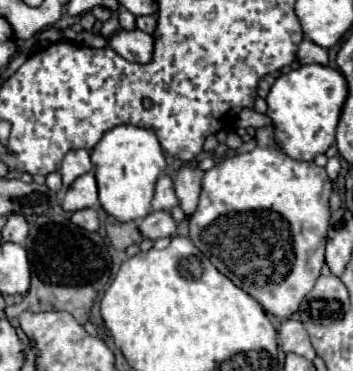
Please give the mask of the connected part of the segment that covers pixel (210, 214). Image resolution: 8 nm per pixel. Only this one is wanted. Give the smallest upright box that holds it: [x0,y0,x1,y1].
[190,127,332,319]

